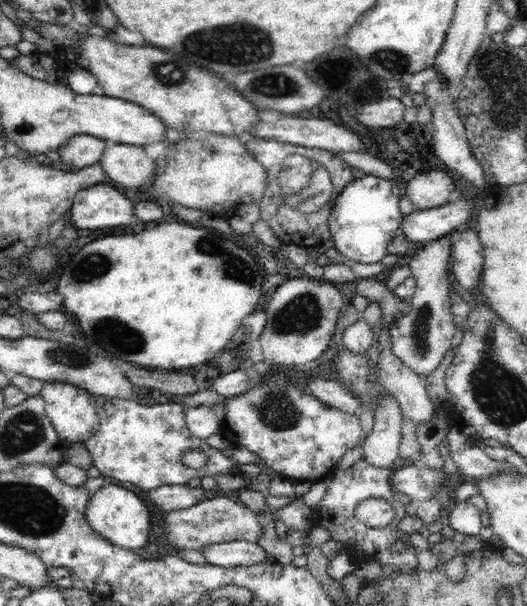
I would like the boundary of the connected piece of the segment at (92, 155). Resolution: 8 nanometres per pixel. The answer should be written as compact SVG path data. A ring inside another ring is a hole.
M74 135L57 149L61 157L59 165L71 170L90 167L99 161L105 143L91 135Z

